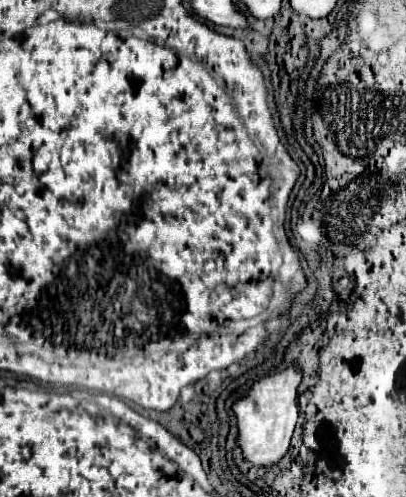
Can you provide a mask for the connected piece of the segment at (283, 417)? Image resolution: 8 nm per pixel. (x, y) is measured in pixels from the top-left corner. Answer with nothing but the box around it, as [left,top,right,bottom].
[233,367,301,467]

